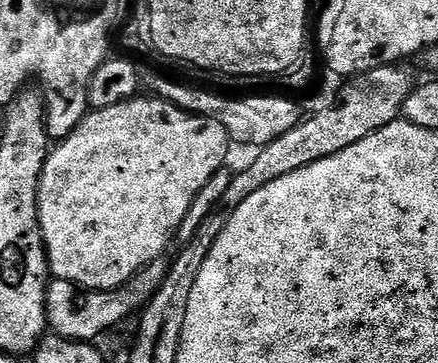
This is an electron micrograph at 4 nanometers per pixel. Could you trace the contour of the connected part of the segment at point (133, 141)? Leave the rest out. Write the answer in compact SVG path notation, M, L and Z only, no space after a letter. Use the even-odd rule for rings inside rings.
M139 95L125 103L117 103L115 107L88 112L83 122L56 145L59 146L56 149L54 146L47 154L47 162L43 165L43 174L39 180L39 226L43 232L43 245L47 248L47 264L50 272L60 281L78 285L83 291L110 293L122 289L148 265L164 256L163 252L170 247L171 240L173 242L176 240L181 223L185 215L189 215L189 207L193 207L201 187L205 187L205 183L209 183L209 179L213 179L213 175L224 168L223 160L227 157L229 138L225 127L212 117L191 113L158 96Z

